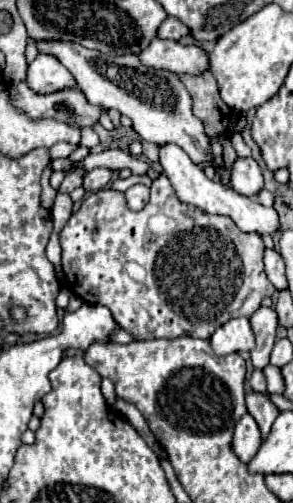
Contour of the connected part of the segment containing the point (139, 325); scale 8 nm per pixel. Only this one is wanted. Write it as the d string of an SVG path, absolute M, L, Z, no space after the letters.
M160 174L158 178L154 178L152 186L150 186L150 202L144 206L144 210L140 212L132 212L126 206L126 198L122 192L114 192L110 188L92 192L90 196L84 198L80 210L76 214L70 216L70 220L66 222L66 226L60 232L60 246L62 246L62 268L64 268L64 276L66 282L70 284L72 292L76 296L80 296L84 302L88 304L100 304L106 306L112 316L114 322L118 322L118 328L126 330L128 334L134 336L134 340L150 340L150 338L178 338L178 336L194 336L194 338L210 338L214 334L214 330L218 326L222 326L224 322L228 322L230 318L238 318L238 316L246 316L250 318L258 308L260 302L268 296L274 294L274 286L272 282L266 278L264 274L264 242L258 234L244 234L240 232L234 222L226 216L210 216L202 210L198 210L196 206L190 204L182 204L178 202L168 178L164 174Z

